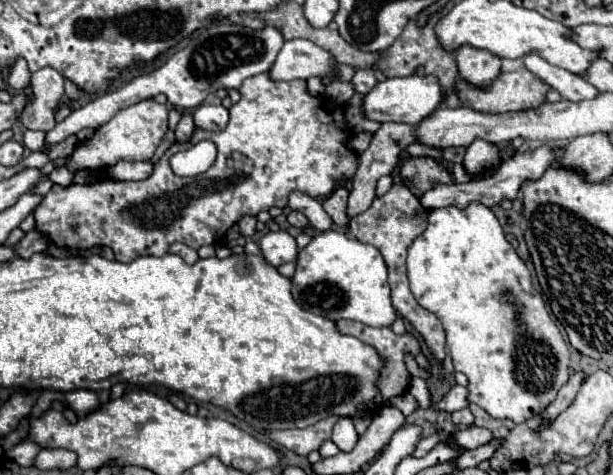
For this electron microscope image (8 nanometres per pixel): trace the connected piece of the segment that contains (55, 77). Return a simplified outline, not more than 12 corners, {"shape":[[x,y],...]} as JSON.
{"shape":[[52,67],[32,73],[32,101],[22,111],[26,129],[54,129],[64,79]]}

